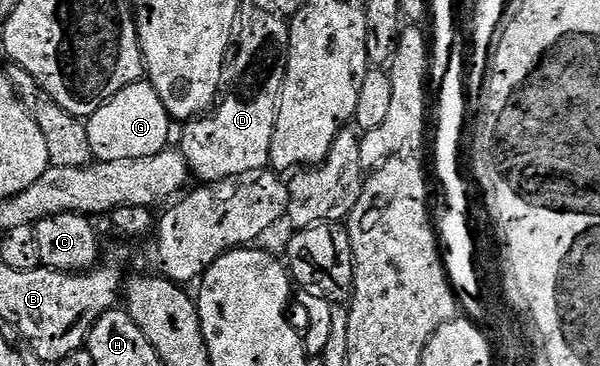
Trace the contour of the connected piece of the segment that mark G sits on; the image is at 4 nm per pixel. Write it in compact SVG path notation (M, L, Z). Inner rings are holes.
M141 79L135 84L124 86L120 94L104 102L104 106L93 112L85 125L93 159L107 164L148 158L167 151L172 121L164 102L160 102L160 94L156 94L149 82Z

